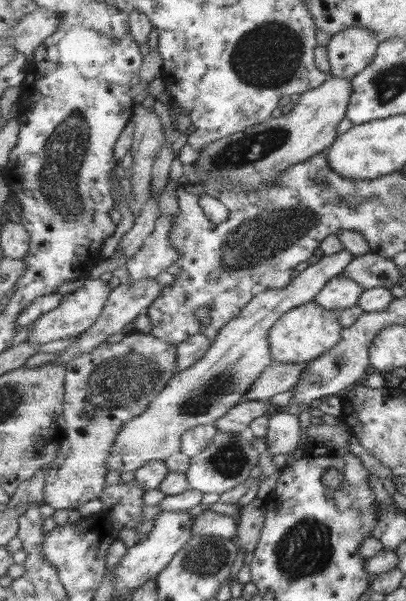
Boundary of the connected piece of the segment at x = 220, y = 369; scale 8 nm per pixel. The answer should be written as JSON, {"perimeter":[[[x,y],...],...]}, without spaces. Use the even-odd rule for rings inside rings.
{"perimeter":[[[343,254],[337,260],[333,256],[325,255],[323,260],[301,271],[285,288],[269,289],[257,295],[245,306],[239,318],[235,318],[223,327],[222,332],[213,340],[211,348],[209,348],[207,354],[204,354],[203,359],[193,363],[193,366],[177,372],[176,376],[169,380],[169,384],[165,386],[163,392],[149,404],[149,408],[141,416],[127,422],[127,425],[119,432],[119,436],[115,440],[113,456],[108,460],[110,471],[120,471],[120,473],[137,471],[148,465],[152,459],[168,459],[174,454],[181,453],[182,435],[187,430],[191,430],[195,426],[215,423],[236,405],[247,402],[247,397],[245,397],[247,392],[261,378],[261,374],[265,372],[265,369],[273,364],[273,353],[271,353],[271,341],[269,340],[275,324],[289,310],[315,301],[315,296],[327,286],[327,282],[331,281],[333,277],[341,275],[349,264],[349,262],[343,262]]]}

